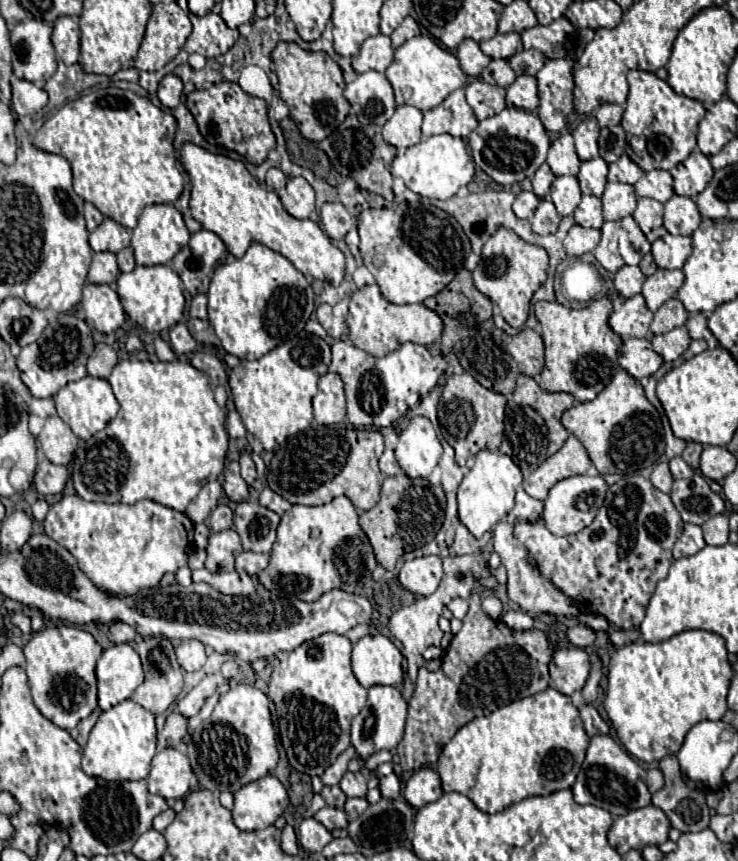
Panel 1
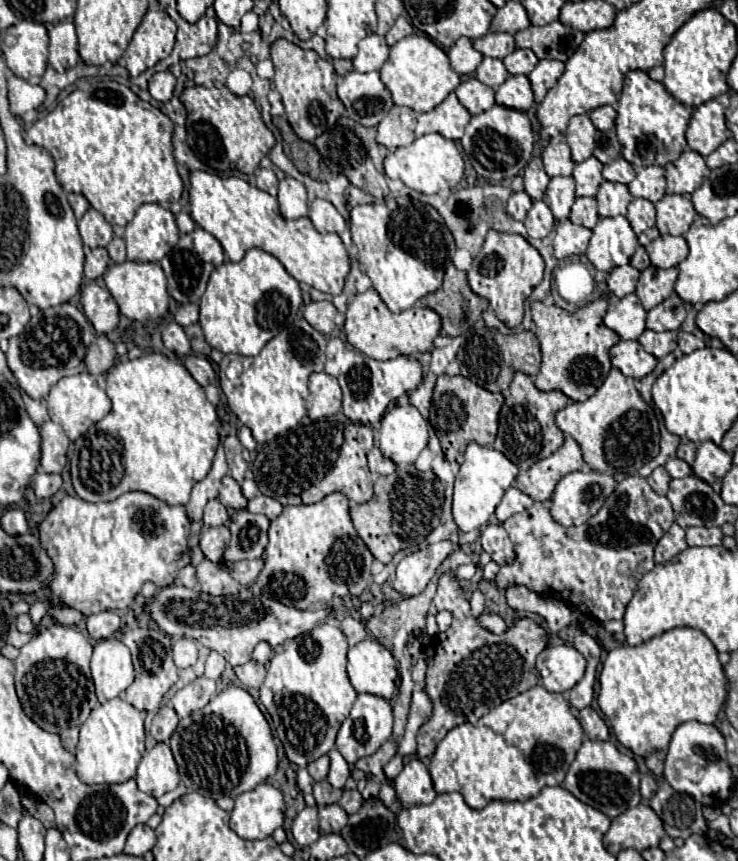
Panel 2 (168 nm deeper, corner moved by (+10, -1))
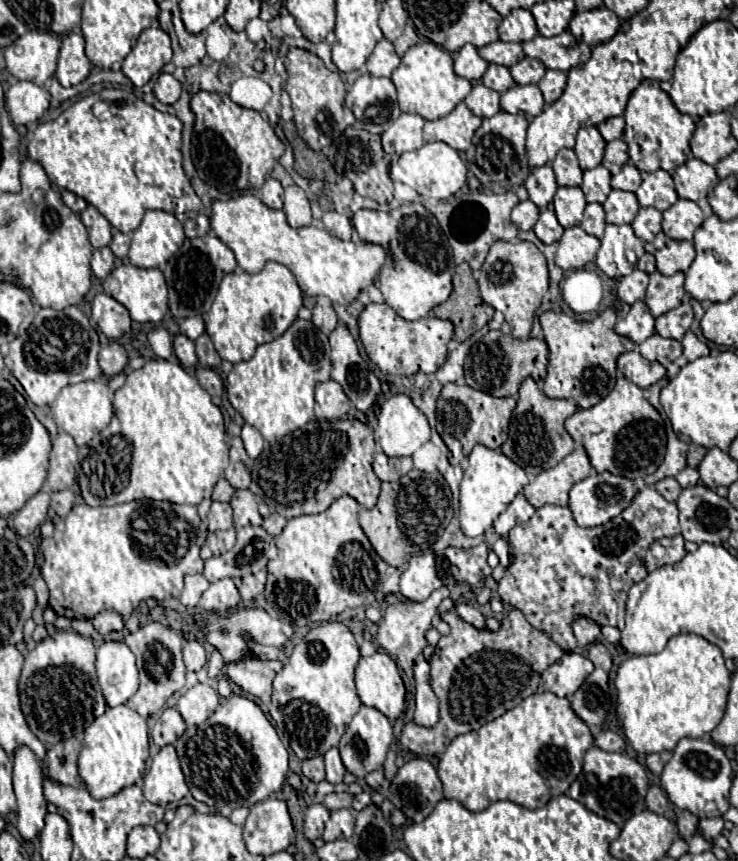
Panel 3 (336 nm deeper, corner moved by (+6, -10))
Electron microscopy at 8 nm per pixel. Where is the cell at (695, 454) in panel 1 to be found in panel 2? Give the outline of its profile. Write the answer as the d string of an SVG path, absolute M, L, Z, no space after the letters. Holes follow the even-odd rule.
M684 438L684 440L680 442L680 446L678 446L678 458L686 460L688 464L692 464L694 458L696 458L696 450L698 450L698 444L694 444L694 442L690 442L688 438Z

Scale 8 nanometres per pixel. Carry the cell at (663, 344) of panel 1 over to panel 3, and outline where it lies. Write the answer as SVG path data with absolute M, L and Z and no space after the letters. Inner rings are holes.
M654 333L652 337L648 337L646 341L642 341L638 345L638 351L642 353L644 359L658 361L664 367L668 367L674 359L678 359L682 355L682 345L680 345L680 341L664 339L658 333Z

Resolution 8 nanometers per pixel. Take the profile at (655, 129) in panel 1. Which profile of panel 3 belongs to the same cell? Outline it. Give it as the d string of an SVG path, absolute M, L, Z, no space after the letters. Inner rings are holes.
M642 81L630 95L626 111L624 141L628 155L640 171L676 171L690 157L690 139L696 129L696 121L690 115L682 115L670 101L668 93L660 89L656 81Z

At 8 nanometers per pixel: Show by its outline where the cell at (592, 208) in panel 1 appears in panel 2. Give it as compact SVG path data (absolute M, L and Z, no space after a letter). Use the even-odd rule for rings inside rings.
M576 198L574 206L572 206L572 212L570 212L570 220L574 224L594 228L596 222L598 222L596 198Z

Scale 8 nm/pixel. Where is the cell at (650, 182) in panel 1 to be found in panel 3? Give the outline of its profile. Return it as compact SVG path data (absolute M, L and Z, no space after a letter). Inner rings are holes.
M662 169L654 173L642 173L642 185L638 187L636 197L642 207L654 207L658 211L668 209L678 199L670 173Z

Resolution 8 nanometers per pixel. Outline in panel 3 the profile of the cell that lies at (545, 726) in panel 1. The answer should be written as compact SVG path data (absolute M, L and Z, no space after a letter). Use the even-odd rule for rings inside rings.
M536 693L506 711L502 717L482 725L482 729L458 735L440 755L438 777L444 785L444 797L460 801L470 811L484 811L494 801L512 801L526 809L538 809L544 807L548 799L568 791L582 771L584 753L592 745L590 729L574 715L568 699L552 693Z

